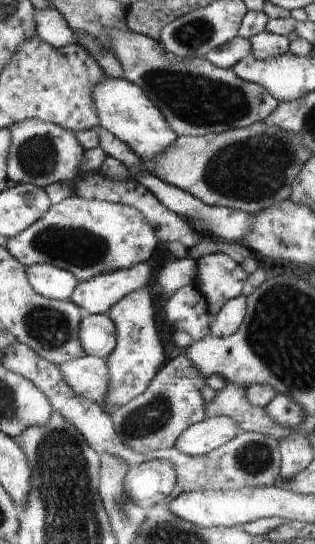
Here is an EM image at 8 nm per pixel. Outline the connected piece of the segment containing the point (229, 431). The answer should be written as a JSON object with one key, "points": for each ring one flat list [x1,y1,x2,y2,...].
{"points":[[228,416,208,417,178,437,176,447,192,457,206,455,236,439,242,427]]}

